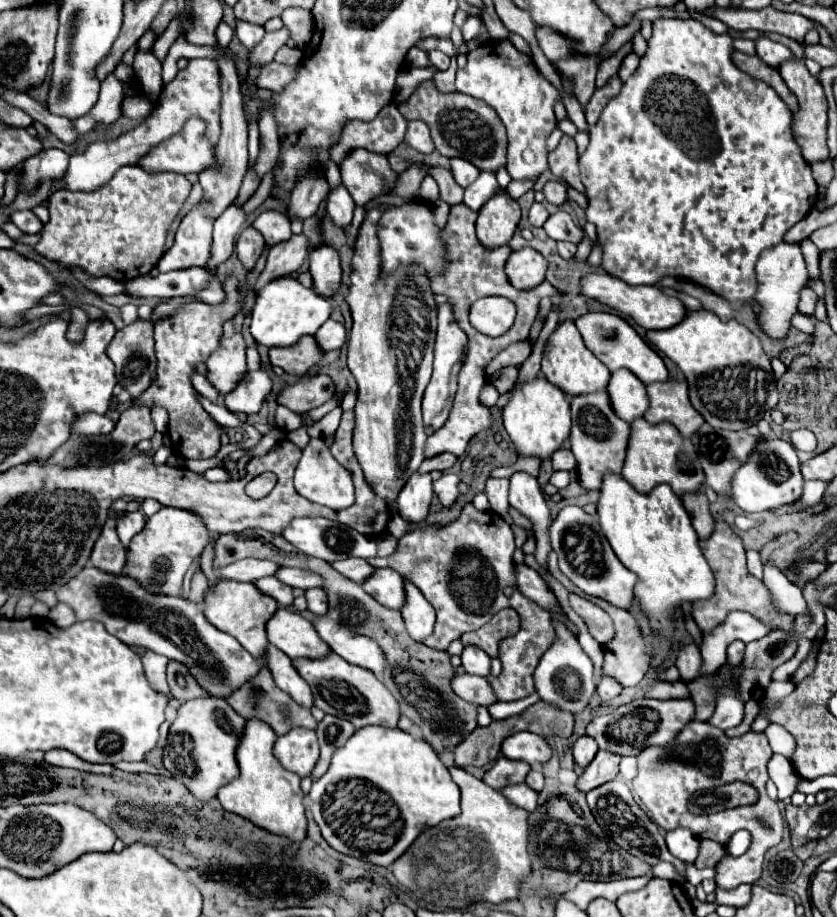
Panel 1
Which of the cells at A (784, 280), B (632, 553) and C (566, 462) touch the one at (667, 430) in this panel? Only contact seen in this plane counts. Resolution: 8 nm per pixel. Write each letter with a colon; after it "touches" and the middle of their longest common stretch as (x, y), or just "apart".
A: apart
B: touches (652, 489)
C: apart

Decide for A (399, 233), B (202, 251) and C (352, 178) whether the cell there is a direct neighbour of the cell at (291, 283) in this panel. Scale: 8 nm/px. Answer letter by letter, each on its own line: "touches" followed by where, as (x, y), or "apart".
A: apart
B: apart
C: apart

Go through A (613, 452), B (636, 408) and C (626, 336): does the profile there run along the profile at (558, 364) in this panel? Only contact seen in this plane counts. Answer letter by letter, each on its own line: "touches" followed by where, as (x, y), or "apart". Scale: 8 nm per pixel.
A: touches (587, 392)
B: touches (608, 381)
C: touches (590, 350)

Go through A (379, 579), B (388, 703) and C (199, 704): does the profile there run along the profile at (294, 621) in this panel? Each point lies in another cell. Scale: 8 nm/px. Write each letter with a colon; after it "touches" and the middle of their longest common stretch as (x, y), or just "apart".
A: apart
B: touches (311, 658)
C: apart

